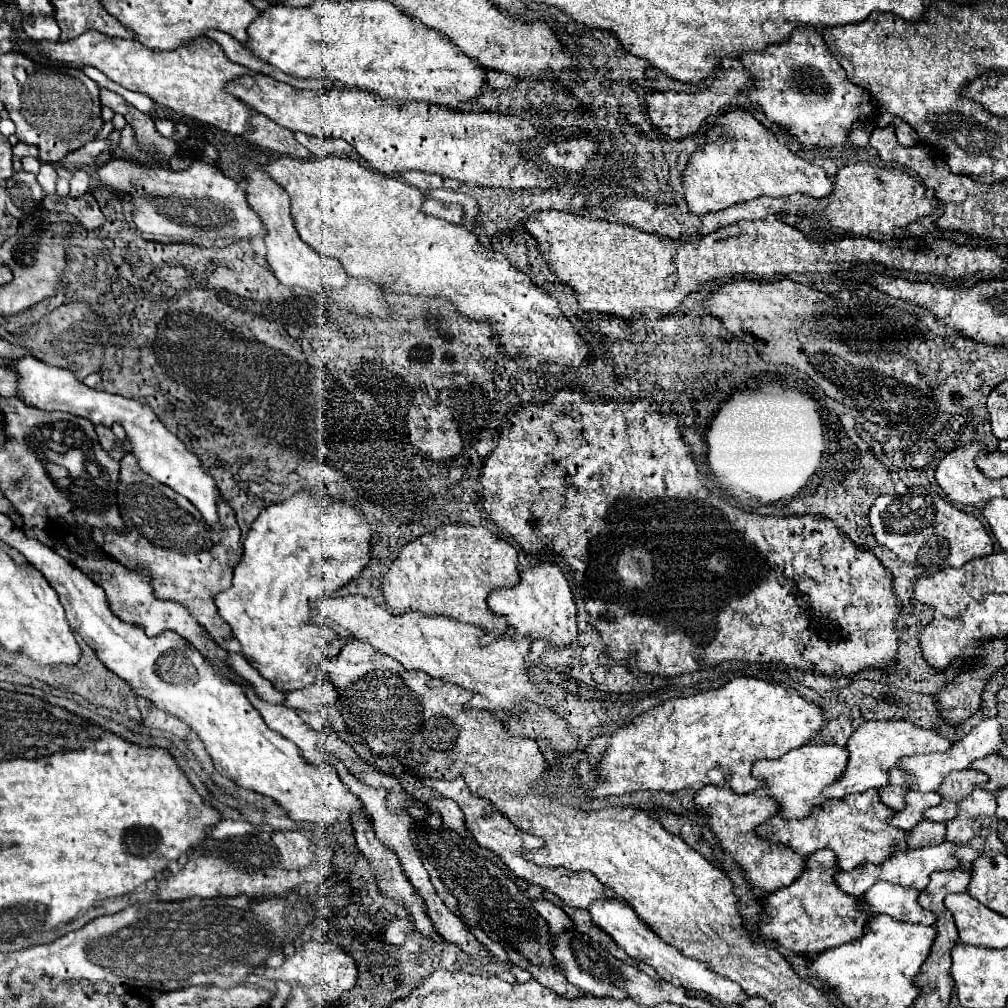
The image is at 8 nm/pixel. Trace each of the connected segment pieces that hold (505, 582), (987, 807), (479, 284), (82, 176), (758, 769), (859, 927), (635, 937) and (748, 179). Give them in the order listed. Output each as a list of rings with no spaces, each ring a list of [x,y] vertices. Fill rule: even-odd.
[[[443,524],[443,528],[437,528],[433,534],[421,536],[419,540],[415,542],[411,540],[411,544],[405,544],[403,552],[399,552],[399,556],[395,558],[395,562],[391,564],[381,582],[387,606],[395,616],[409,610],[419,610],[425,614],[441,614],[455,620],[463,620],[467,624],[481,628],[485,634],[503,634],[507,624],[503,624],[503,618],[497,618],[489,612],[487,596],[497,588],[519,584],[517,550],[509,542],[495,538],[487,528]]]
[[[975,788],[967,798],[959,800],[957,802],[957,816],[951,818],[945,826],[945,840],[949,842],[955,842],[957,844],[957,850],[955,854],[959,856],[959,860],[963,864],[971,864],[975,858],[979,858],[983,852],[987,850],[993,850],[993,852],[1007,852],[1005,850],[1005,844],[999,840],[999,834],[997,834],[997,824],[999,820],[995,818],[995,794],[993,792],[987,792],[983,788]]]
[[[311,136],[311,146],[307,148],[309,152],[311,152],[311,156],[309,156],[309,158],[287,158],[287,156],[283,156],[283,158],[277,158],[275,162],[269,162],[267,166],[263,166],[263,170],[265,170],[265,172],[267,172],[269,176],[271,176],[271,180],[275,180],[275,182],[277,182],[277,184],[279,184],[281,188],[285,188],[285,192],[289,194],[289,198],[291,198],[291,212],[293,212],[293,220],[295,220],[295,230],[297,230],[297,234],[301,236],[301,240],[303,240],[303,242],[307,242],[309,246],[313,246],[313,248],[315,248],[317,252],[321,252],[321,254],[325,254],[325,256],[331,256],[331,258],[337,258],[337,260],[339,260],[339,262],[343,264],[343,268],[347,270],[347,274],[349,274],[349,276],[353,276],[353,278],[367,278],[367,280],[371,280],[373,284],[377,284],[377,286],[383,286],[383,288],[391,290],[391,292],[397,292],[397,294],[411,294],[411,296],[427,296],[427,298],[445,298],[445,300],[449,300],[449,302],[451,302],[451,304],[455,306],[455,310],[457,310],[459,314],[463,314],[465,318],[469,318],[469,320],[475,320],[475,322],[479,322],[479,324],[489,324],[489,326],[493,328],[493,332],[491,332],[491,334],[493,334],[493,336],[495,336],[495,338],[499,340],[499,346],[503,348],[503,354],[505,354],[505,356],[517,356],[517,364],[519,364],[519,368],[523,368],[523,370],[537,370],[537,368],[541,368],[541,366],[543,366],[543,364],[547,364],[547,362],[551,362],[551,364],[563,364],[563,366],[571,366],[571,368],[579,368],[579,366],[583,366],[583,364],[587,362],[587,358],[589,358],[589,354],[591,354],[591,350],[589,350],[589,346],[587,346],[587,340],[583,340],[583,336],[581,336],[579,332],[575,332],[575,330],[563,330],[563,322],[553,322],[553,318],[547,318],[547,308],[557,308],[557,314],[559,314],[559,316],[563,316],[563,312],[559,312],[559,302],[557,302],[557,300],[555,300],[553,296],[549,296],[545,288],[539,288],[537,284],[533,284],[533,280],[531,280],[529,276],[525,276],[523,272],[519,272],[519,270],[517,270],[515,266],[503,266],[503,256],[501,256],[499,252],[493,252],[493,250],[487,250],[487,248],[485,248],[485,246],[483,246],[483,244],[479,242],[477,236],[471,231],[471,226],[478,225],[480,216],[479,204],[477,204],[477,200],[475,198],[476,188],[489,188],[489,187],[481,187],[473,183],[463,183],[459,182],[458,180],[443,178],[442,188],[429,190],[429,192],[423,193],[421,192],[421,190],[419,190],[419,188],[413,188],[413,186],[405,184],[405,182],[403,182],[403,179],[401,178],[401,174],[394,174],[394,175],[381,174],[373,167],[365,168],[365,166],[363,166],[363,164],[360,164],[358,160],[351,160],[351,158],[348,157],[343,158],[336,155],[329,155],[333,154],[333,140],[341,138],[328,138],[329,140],[327,138],[324,139],[319,138],[319,140],[317,140],[317,138],[319,137]],[[320,143],[327,143],[327,156],[323,158],[320,158]],[[427,198],[433,198],[433,200],[439,200],[439,202],[443,202],[443,204],[459,204],[459,206],[463,208],[463,224],[449,224],[449,222],[445,222],[445,220],[441,220],[441,218],[435,218],[435,216],[427,216],[427,214],[423,214],[423,212],[421,212],[421,204],[425,204],[425,200],[427,200]]]
[[[75,170],[71,178],[71,196],[85,194],[89,190],[89,182],[91,182],[91,176],[85,170]]]
[[[805,744],[805,746],[799,746],[799,748],[791,750],[791,752],[787,752],[785,756],[777,758],[777,760],[765,760],[765,758],[757,760],[753,764],[751,774],[753,774],[753,778],[765,782],[765,786],[763,786],[765,794],[771,796],[779,804],[779,812],[777,814],[783,820],[791,820],[791,818],[803,818],[803,816],[807,816],[807,812],[811,808],[821,806],[827,800],[823,796],[823,788],[827,784],[833,784],[843,774],[843,764],[847,764],[847,750],[845,748],[835,746],[835,744]]]
[[[819,850],[807,856],[803,874],[791,886],[779,888],[765,898],[765,912],[769,912],[769,920],[759,924],[761,936],[765,940],[779,942],[795,954],[807,956],[857,940],[863,934],[865,924],[871,920],[871,914],[861,910],[859,898],[847,896],[837,888],[833,880],[835,872],[837,864],[831,850]]]
[[[607,898],[607,900],[599,900],[595,904],[591,904],[589,914],[593,916],[593,922],[605,930],[607,934],[611,934],[611,938],[631,956],[637,958],[649,966],[655,968],[655,972],[659,974],[659,978],[663,978],[665,982],[673,984],[673,986],[681,986],[685,990],[693,990],[693,992],[703,992],[727,1006],[731,1004],[741,1004],[745,1002],[749,996],[743,992],[743,988],[739,988],[739,984],[727,980],[727,978],[719,978],[715,976],[715,972],[711,972],[703,962],[699,960],[691,960],[685,958],[675,946],[663,942],[645,922],[641,922],[641,918],[635,914],[635,910],[617,898]]]
[[[731,110],[719,116],[707,130],[707,142],[703,148],[697,148],[693,154],[705,154],[691,156],[681,176],[685,190],[689,184],[689,210],[693,214],[717,212],[735,202],[747,202],[757,196],[781,198],[801,192],[823,198],[833,190],[833,182],[825,176],[823,168],[789,152],[771,130],[745,110]],[[693,160],[699,160],[699,166],[693,166]]]

